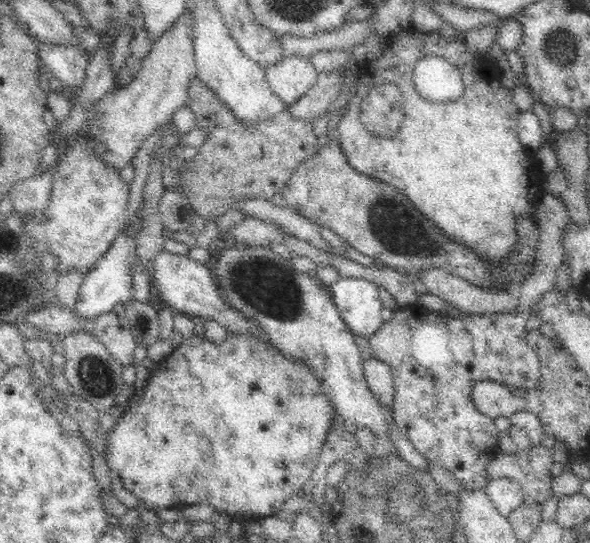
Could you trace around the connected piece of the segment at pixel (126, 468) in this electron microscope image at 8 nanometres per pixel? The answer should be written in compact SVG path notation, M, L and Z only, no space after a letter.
M194 334L188 340L184 339L183 342L168 358L157 363L156 371L151 374L148 387L143 391L138 391L129 399L124 416L108 431L107 465L110 467L111 478L130 491L137 501L145 504L151 511L163 508L184 509L207 503L219 514L225 512L238 521L241 519L258 520L273 516L279 509L283 509L291 495L302 491L310 478L330 426L329 417L334 415L331 404L319 389L318 380L307 368L291 362L281 353L269 352L263 344L259 344L250 335L239 335L239 337L227 335L226 343L221 345L209 343L204 336Z

